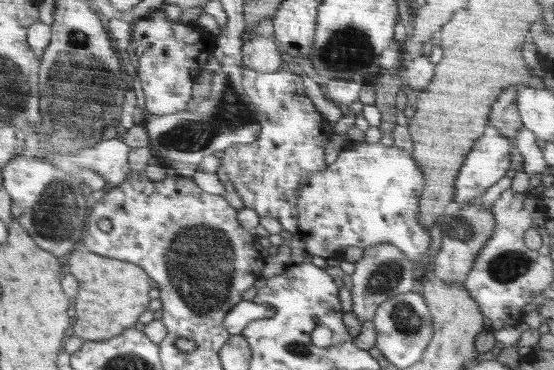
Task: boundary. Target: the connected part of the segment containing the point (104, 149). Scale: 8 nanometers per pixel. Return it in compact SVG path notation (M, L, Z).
M109 139L96 147L75 152L75 163L100 172L108 181L106 191L122 187L130 179L130 151L132 148L122 139Z

